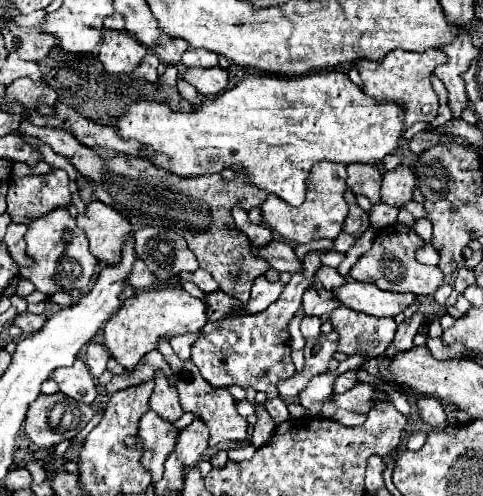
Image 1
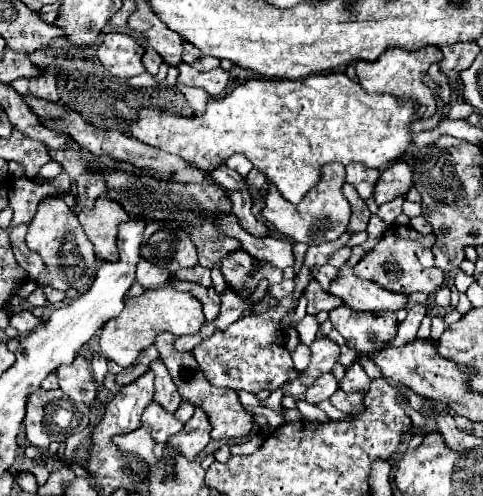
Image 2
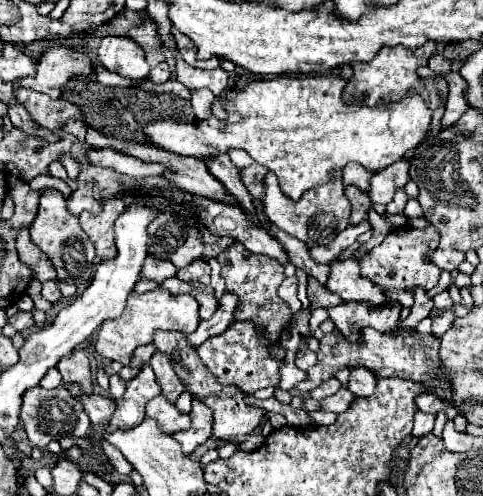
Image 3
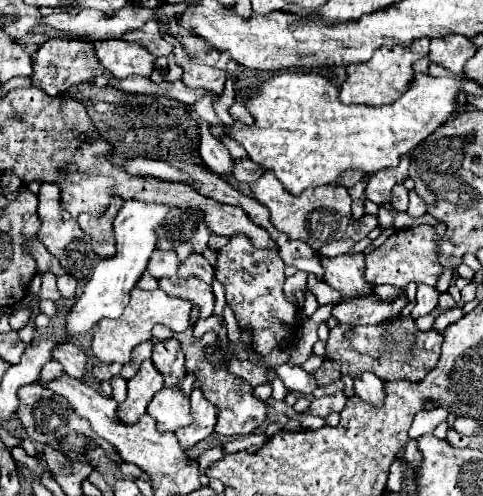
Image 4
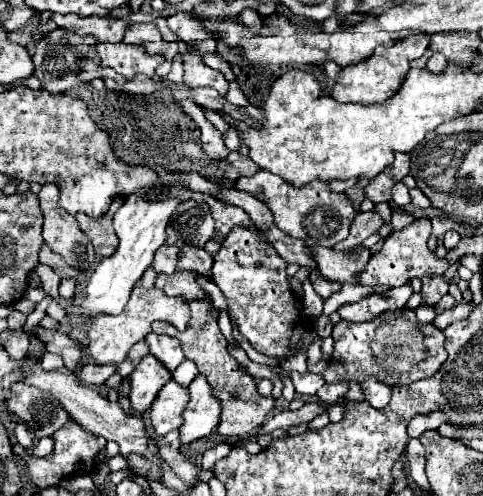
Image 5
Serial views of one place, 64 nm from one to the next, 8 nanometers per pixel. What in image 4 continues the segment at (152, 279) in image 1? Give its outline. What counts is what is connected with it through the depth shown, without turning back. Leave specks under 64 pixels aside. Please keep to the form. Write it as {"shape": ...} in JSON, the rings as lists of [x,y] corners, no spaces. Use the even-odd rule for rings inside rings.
{"shape":[[[154,250],[150,264],[146,268],[154,278],[170,278],[178,270],[178,256],[176,252],[166,252],[166,250]]]}

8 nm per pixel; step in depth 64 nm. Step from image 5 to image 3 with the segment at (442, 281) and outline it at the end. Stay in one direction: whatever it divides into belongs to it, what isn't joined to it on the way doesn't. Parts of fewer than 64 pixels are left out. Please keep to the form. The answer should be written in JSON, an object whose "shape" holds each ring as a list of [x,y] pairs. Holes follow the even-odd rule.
{"shape":[[[416,288],[414,290],[414,306],[412,306],[408,318],[404,318],[398,324],[398,328],[400,330],[414,330],[420,320],[424,320],[424,318],[430,316],[432,308],[434,308],[434,300],[428,296],[428,292],[424,288]]]}

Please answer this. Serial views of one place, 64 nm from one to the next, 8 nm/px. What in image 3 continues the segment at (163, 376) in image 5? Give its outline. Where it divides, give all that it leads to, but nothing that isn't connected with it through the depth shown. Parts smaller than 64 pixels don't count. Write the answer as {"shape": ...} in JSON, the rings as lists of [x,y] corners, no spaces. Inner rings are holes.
{"shape":[[[146,364],[132,382],[126,384],[126,394],[122,400],[116,400],[116,410],[110,418],[108,430],[132,428],[144,420],[144,408],[148,400],[160,394],[160,384],[156,384],[156,376]]]}

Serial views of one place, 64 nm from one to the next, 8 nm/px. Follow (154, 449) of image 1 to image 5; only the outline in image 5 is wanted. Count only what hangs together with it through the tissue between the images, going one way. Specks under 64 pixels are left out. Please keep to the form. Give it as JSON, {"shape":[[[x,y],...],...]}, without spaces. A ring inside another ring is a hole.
{"shape":[[[174,380],[166,382],[164,388],[158,392],[150,410],[152,424],[160,436],[182,426],[182,410],[186,408],[186,404],[188,390]]]}

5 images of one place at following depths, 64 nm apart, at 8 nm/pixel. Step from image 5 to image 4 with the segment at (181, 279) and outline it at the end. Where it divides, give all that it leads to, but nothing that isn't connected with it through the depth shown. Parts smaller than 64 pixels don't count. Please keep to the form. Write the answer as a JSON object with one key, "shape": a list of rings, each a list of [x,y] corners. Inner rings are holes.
{"shape":[[[172,276],[172,278],[160,278],[158,286],[168,294],[168,296],[178,296],[182,300],[190,300],[192,304],[198,304],[202,310],[202,318],[212,316],[214,310],[214,294],[212,288],[198,280],[198,278],[180,278],[180,276]]]}

